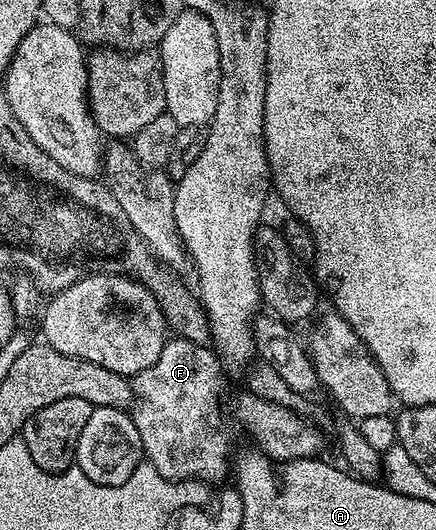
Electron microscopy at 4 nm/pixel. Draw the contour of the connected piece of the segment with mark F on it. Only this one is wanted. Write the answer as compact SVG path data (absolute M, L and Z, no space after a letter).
M172 338L167 341L162 350L162 354L158 358L158 362L154 362L154 366L150 366L146 370L142 370L132 380L132 390L134 393L134 407L131 409L130 415L138 426L138 434L142 434L142 446L144 447L144 455L147 463L153 464L154 467L162 474L162 478L167 480L203 480L205 482L220 482L224 475L230 472L230 456L228 460L228 436L224 433L224 416L220 413L220 391L224 388L224 372L222 361L211 347L195 344L183 338Z

